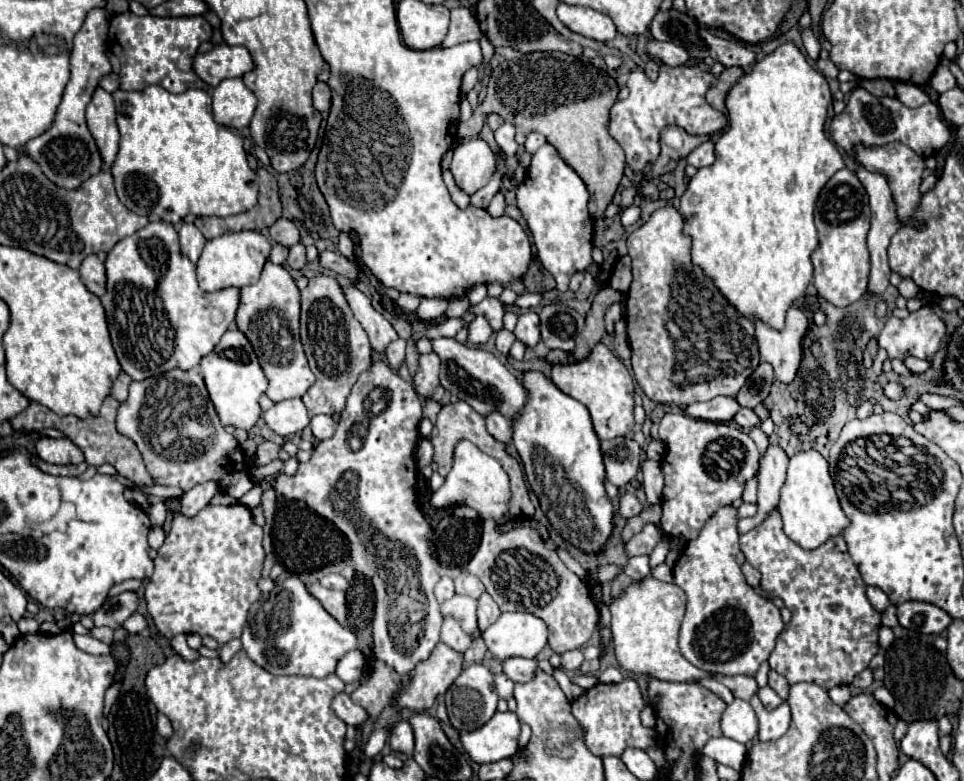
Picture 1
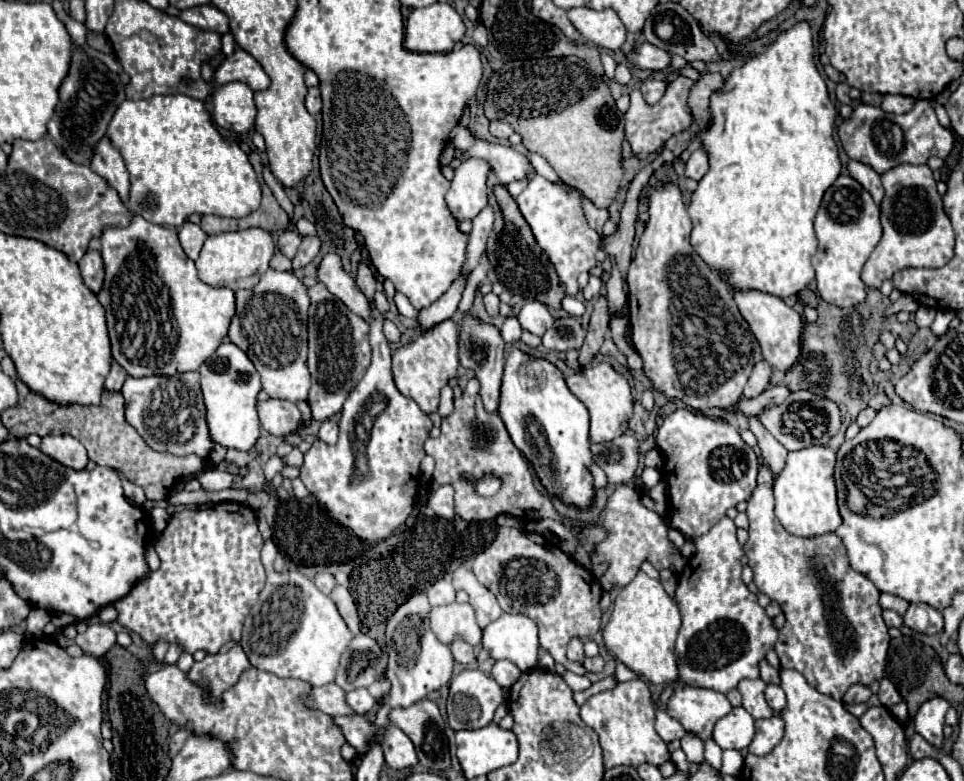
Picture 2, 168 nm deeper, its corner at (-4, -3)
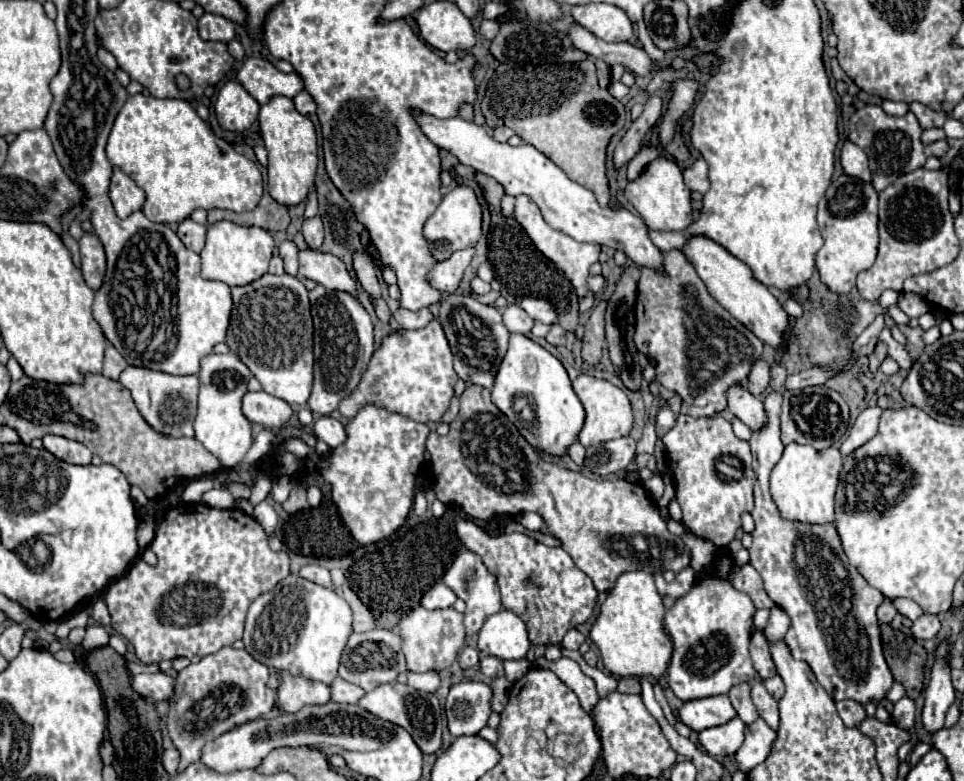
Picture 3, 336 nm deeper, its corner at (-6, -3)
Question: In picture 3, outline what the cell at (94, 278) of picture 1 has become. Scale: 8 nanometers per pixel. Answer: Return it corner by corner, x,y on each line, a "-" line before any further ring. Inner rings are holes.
83,233
81,241
81,271
85,277
85,283
97,291
105,277
105,251
95,233

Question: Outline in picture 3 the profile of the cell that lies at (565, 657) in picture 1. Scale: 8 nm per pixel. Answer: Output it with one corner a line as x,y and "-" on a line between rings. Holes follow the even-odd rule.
569,629
569,631
565,633
561,645
563,645
565,649
577,649
583,641
585,641
585,635
581,635
577,629

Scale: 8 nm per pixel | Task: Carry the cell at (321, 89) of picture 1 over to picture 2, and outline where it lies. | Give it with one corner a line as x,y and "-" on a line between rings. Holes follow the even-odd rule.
309,87
305,105
307,105
307,111
309,111
311,115
321,113
321,109
323,109
323,101
321,101
321,91
319,91
319,87

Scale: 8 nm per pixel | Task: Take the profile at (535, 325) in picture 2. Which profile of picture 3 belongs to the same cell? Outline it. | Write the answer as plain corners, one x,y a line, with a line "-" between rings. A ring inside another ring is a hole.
535,297
523,299
523,301
521,301
521,307
523,307
535,321
549,323
549,325
557,321
555,309
553,309
553,307
549,305
549,301
545,301
545,299
535,299

